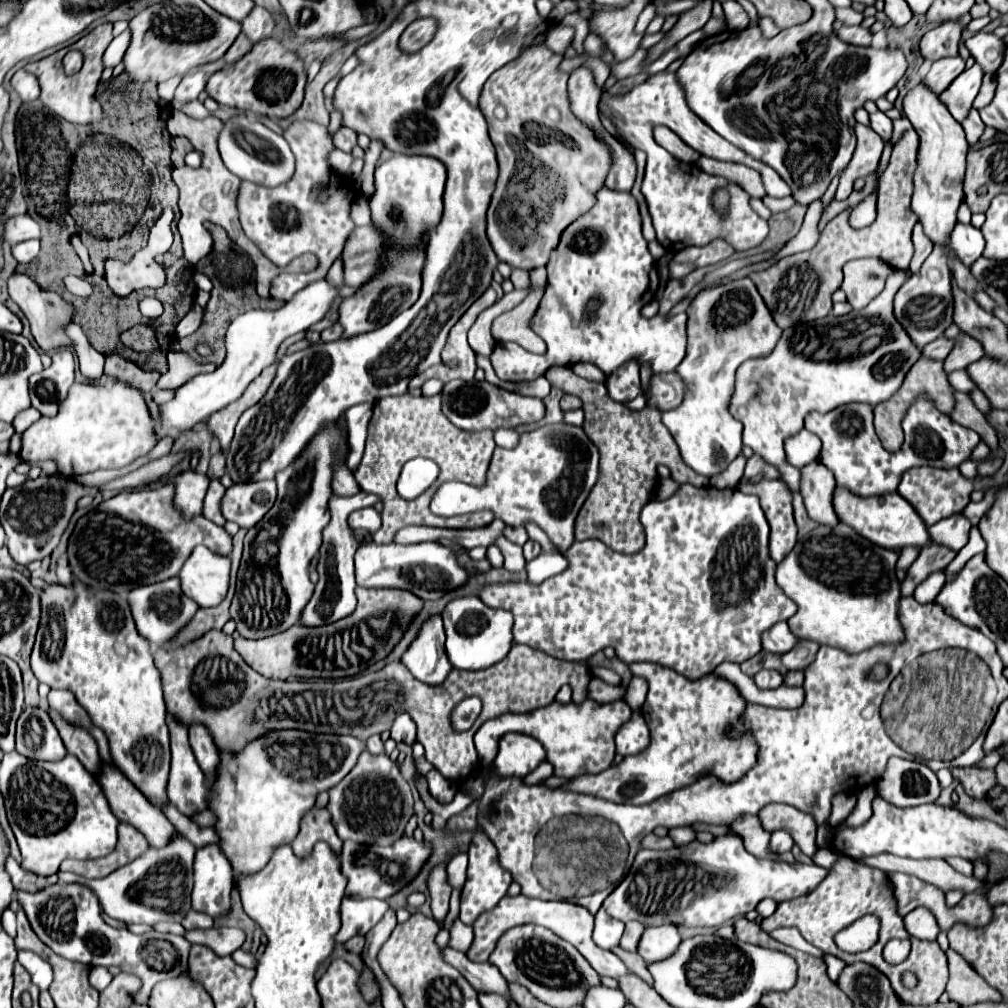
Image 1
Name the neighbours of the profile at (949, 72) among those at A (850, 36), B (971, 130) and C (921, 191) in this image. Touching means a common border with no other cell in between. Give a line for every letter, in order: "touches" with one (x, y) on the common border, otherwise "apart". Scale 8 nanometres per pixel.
A: apart
B: apart
C: touches (929, 89)

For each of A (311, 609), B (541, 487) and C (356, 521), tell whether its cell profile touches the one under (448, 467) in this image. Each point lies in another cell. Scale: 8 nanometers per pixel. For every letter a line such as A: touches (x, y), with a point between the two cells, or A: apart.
A: touches (359, 492)
B: touches (468, 484)
C: touches (380, 525)

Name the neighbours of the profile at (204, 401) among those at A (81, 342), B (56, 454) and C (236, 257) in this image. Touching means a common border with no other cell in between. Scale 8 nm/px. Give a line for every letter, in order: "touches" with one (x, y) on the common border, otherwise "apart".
A: apart
B: touches (155, 431)
C: touches (232, 321)

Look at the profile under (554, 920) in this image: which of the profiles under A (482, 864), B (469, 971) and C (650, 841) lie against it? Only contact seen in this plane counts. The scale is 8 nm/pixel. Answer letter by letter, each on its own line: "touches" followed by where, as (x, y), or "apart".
A: touches (490, 909)
B: touches (473, 960)
C: apart

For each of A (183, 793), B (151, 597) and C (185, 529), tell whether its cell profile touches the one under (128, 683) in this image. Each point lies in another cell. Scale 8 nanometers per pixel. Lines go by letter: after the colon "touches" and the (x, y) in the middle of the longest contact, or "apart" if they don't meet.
A: touches (170, 759)
B: touches (135, 624)
C: touches (99, 589)

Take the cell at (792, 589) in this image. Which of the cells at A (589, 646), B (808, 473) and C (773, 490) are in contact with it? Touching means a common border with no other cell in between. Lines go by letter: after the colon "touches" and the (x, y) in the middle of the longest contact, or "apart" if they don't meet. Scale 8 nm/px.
A: touches (784, 593)
B: touches (827, 524)
C: touches (788, 552)

